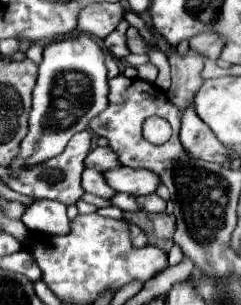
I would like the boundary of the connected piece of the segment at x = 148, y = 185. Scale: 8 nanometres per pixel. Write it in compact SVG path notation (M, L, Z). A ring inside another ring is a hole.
M116 168L116 170L108 170L104 172L108 184L116 190L116 192L128 192L134 196L144 196L150 192L156 192L156 188L162 184L160 176L154 174L152 170L146 168Z

